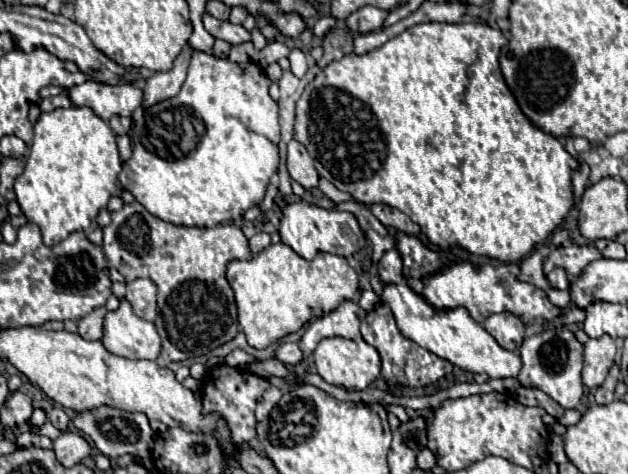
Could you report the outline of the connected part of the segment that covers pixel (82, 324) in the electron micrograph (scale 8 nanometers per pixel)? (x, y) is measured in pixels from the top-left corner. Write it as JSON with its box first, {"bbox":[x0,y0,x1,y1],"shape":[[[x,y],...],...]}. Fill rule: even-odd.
{"bbox":[77,308,107,340],"shape":[[[95,308],[91,314],[87,314],[85,318],[81,318],[77,322],[79,326],[79,336],[85,340],[101,340],[103,336],[103,322],[105,322],[105,314],[107,308]]]}

